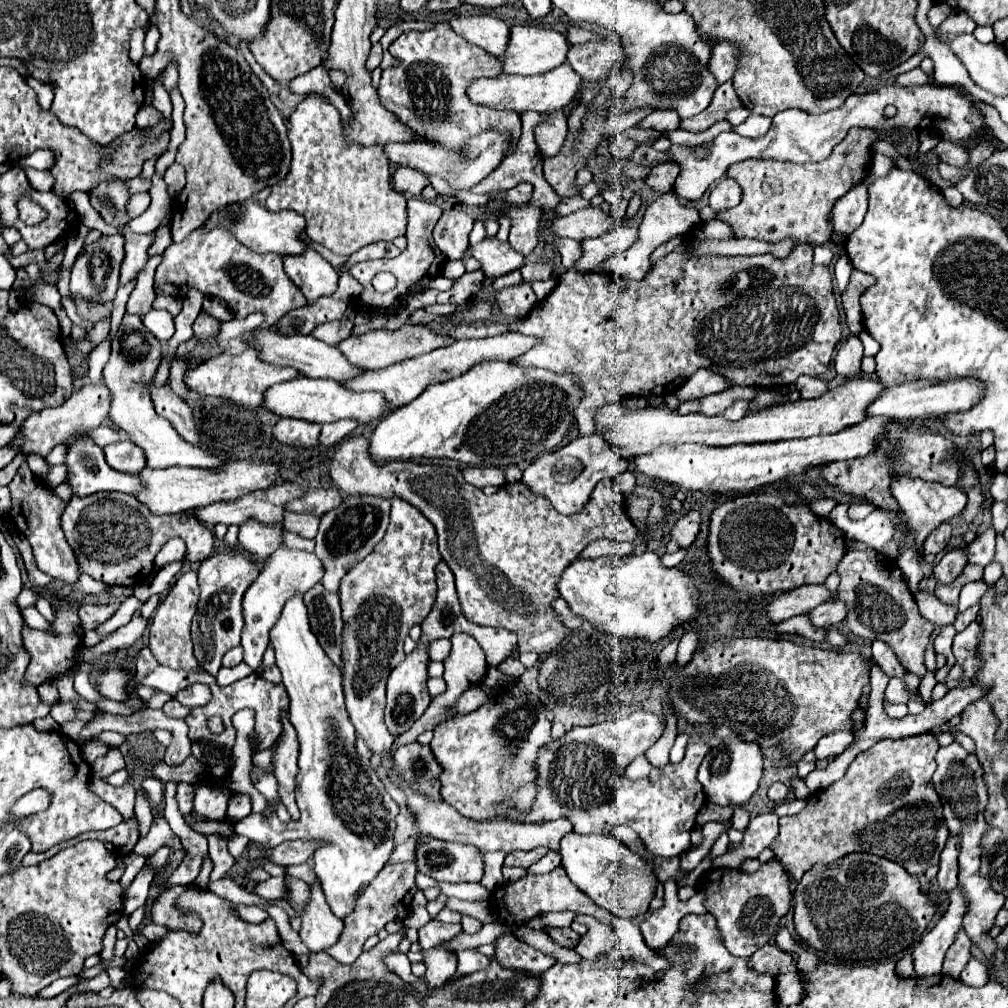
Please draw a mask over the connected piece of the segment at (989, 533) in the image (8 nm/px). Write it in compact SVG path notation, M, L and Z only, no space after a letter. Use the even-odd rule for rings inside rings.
M990 525L975 541L969 545L968 563L985 567L995 556L995 530Z

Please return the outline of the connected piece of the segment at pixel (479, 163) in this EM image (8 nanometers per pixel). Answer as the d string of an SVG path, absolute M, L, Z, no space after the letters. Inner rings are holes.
M491 128L491 132L481 132L479 136L473 136L467 140L467 144L457 150L457 148L443 148L443 144L385 144L387 156L391 162L415 168L423 174L435 174L443 178L449 188L453 190L453 196L461 190L469 190L477 186L483 178L487 178L503 160L507 146L511 138L507 138L507 132L499 132Z

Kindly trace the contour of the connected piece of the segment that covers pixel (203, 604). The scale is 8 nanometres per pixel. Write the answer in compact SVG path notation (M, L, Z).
M223 550L223 552L209 556L207 560L203 560L197 570L199 604L197 604L193 624L191 624L191 638L193 638L193 646L195 646L195 658L211 676L217 676L223 654L227 650L239 646L239 642L241 642L241 630L243 630L241 598L243 598L243 592L251 586L251 580L255 580L259 576L257 566L255 566L255 574L253 574L253 566L255 566L255 562L245 552Z

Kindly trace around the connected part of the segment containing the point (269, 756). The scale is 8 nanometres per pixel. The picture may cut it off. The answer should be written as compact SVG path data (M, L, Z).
M273 744L271 748L263 750L263 752L253 754L253 766L255 766L255 768L263 768L263 770L271 772L271 770L273 770L273 748L275 748L275 744Z

